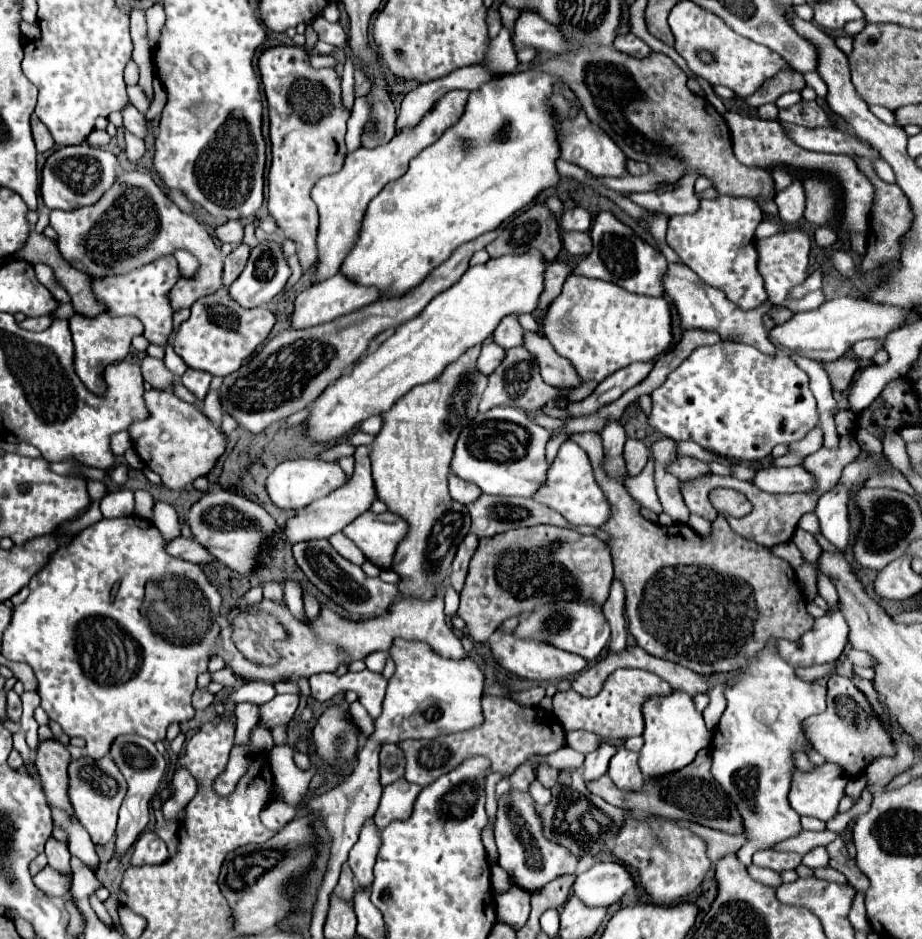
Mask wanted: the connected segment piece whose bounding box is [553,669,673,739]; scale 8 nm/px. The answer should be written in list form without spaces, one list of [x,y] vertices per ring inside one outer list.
[[[619,669],[605,681],[603,689],[595,697],[581,697],[575,691],[555,693],[553,697],[553,713],[565,731],[589,731],[605,739],[629,739],[643,733],[643,713],[641,707],[649,697],[669,695],[673,687],[665,683],[661,677],[641,671],[641,669]]]

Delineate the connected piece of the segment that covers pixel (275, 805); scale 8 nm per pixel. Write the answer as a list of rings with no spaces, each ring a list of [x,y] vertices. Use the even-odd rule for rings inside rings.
[[[283,801],[269,803],[261,813],[261,821],[265,823],[265,827],[269,827],[273,831],[279,831],[293,817],[295,817],[295,809],[289,807],[289,805],[283,805]]]

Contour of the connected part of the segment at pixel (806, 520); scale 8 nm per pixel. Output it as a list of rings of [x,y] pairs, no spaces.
[[[809,512],[803,515],[799,520],[798,527],[814,535],[820,533],[819,521],[814,512]]]

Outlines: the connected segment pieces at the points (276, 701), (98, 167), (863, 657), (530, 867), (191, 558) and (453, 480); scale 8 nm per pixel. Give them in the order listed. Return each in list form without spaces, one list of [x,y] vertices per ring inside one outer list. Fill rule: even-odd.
[[[287,693],[287,695],[275,695],[269,703],[261,705],[261,725],[267,725],[269,729],[279,723],[289,723],[299,707],[299,695]]]
[[[87,143],[69,145],[61,147],[47,159],[41,179],[41,197],[49,209],[73,211],[79,207],[95,205],[105,195],[105,191],[115,183],[115,179],[117,179],[117,157],[113,153],[91,147]]]
[[[851,651],[849,655],[847,655],[851,661],[853,661],[853,665],[857,665],[857,667],[873,667],[875,665],[875,659],[869,655],[869,653],[863,653],[863,651]]]
[[[511,791],[497,803],[497,821],[495,821],[495,843],[499,851],[499,865],[515,877],[519,887],[527,889],[529,893],[543,889],[549,881],[559,875],[575,873],[577,859],[561,845],[549,843],[543,837],[541,821],[535,809],[535,803],[529,793]],[[527,849],[527,855],[525,855]]]
[[[179,537],[171,543],[167,543],[167,551],[173,557],[185,559],[185,561],[197,563],[197,565],[205,565],[205,563],[215,561],[215,557],[209,555],[209,551],[205,547],[201,547],[201,543],[197,543],[193,537]]]
[[[451,473],[449,475],[449,493],[451,493],[451,497],[455,501],[459,501],[463,505],[469,505],[469,503],[473,503],[473,501],[479,499],[481,489],[475,483],[463,481],[461,477],[457,477],[455,473]]]

